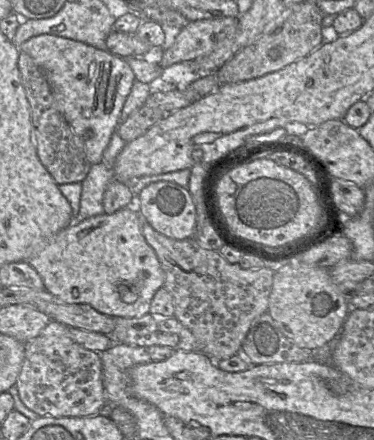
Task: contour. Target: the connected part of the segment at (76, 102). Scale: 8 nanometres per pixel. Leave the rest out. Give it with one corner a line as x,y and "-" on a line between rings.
42,34
30,38
19,46
19,50
29,54
44,71
52,87
56,107
70,124
73,132
83,141
91,164
102,162
112,134
120,124
120,114
135,81
134,73
125,59
109,51
97,49
81,41
52,34

